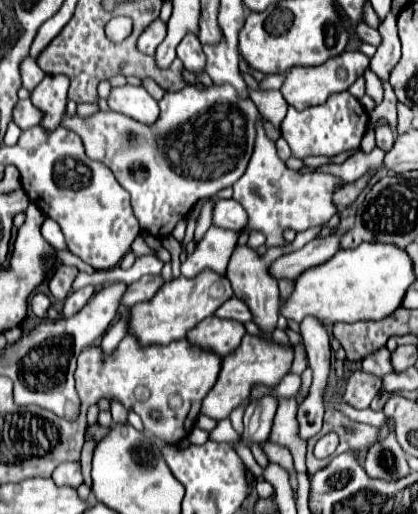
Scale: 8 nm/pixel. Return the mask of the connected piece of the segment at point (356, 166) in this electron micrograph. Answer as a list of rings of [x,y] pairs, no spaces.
[[[375,147],[371,153],[361,153],[361,155],[353,155],[349,157],[343,165],[323,165],[323,167],[317,167],[315,171],[323,171],[323,173],[331,173],[343,181],[355,181],[359,179],[359,175],[363,171],[369,171],[369,167],[377,167],[377,161],[383,161],[385,153]]]

